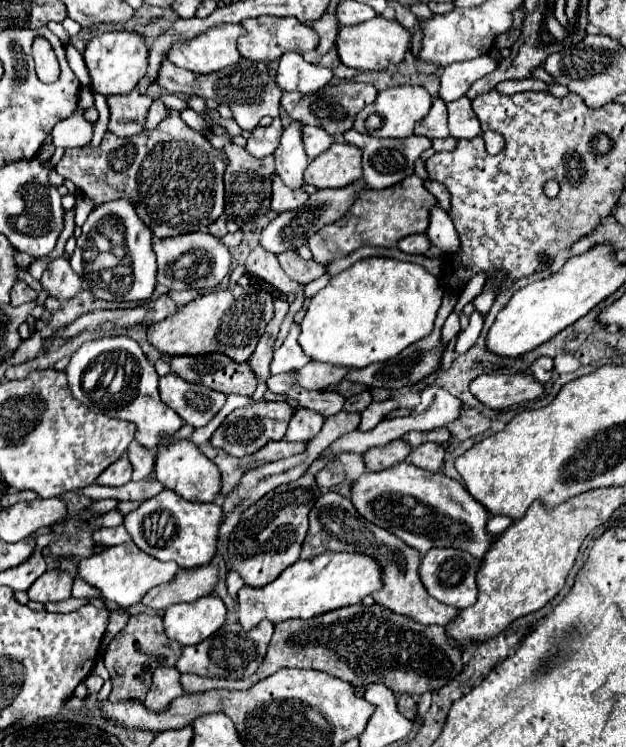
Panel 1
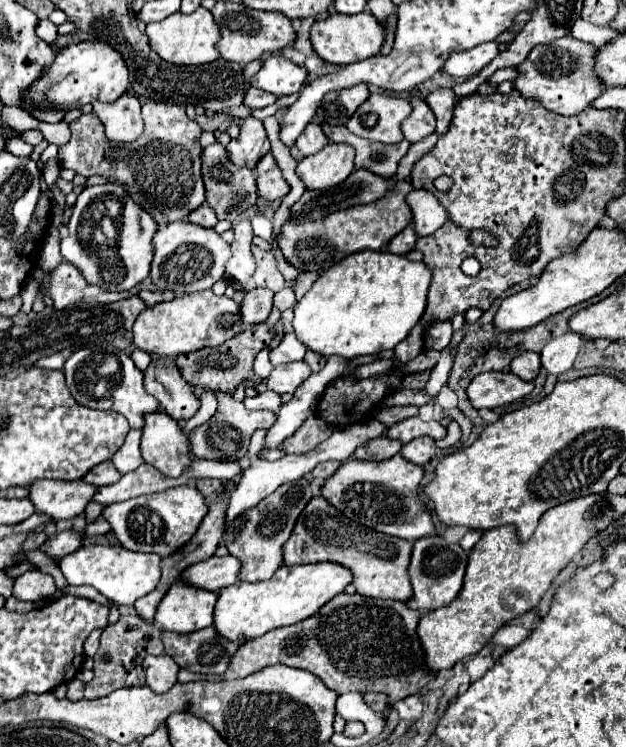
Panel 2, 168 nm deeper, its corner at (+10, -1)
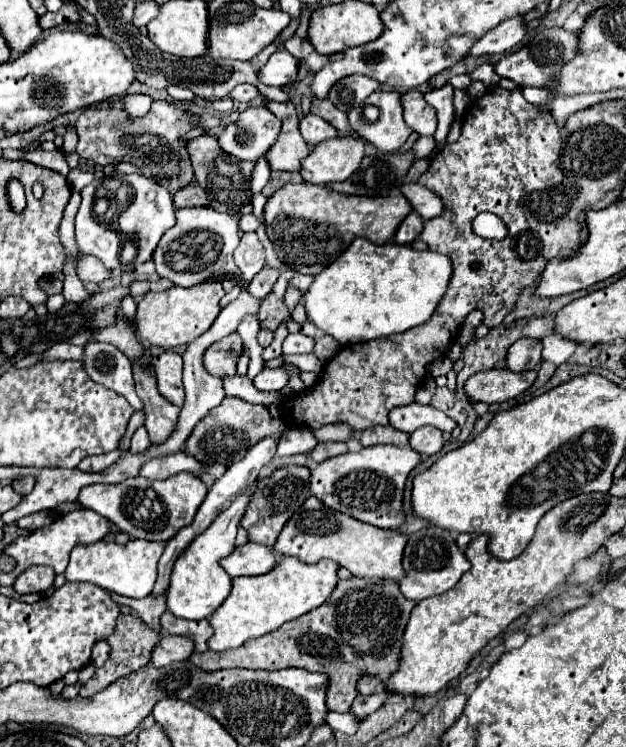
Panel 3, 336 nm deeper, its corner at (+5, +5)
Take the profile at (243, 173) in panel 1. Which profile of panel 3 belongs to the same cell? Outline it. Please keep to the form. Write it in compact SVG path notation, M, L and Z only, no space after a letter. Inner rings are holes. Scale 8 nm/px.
M216 136L192 138L192 140L186 142L186 148L190 152L196 182L202 184L202 188L206 188L206 196L210 200L210 206L218 212L238 214L242 210L242 206L250 202L250 196L252 196L250 174L252 174L254 162L244 162L244 160L238 160L238 158L222 152Z

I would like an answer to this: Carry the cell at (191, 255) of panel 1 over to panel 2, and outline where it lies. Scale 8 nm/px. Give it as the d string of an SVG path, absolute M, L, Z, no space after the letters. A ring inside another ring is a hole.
M171 222L165 228L159 228L153 236L153 262L151 262L151 278L153 284L159 290L171 290L175 292L175 296L183 296L183 294L191 294L191 292L199 292L199 290L207 290L211 288L219 278L223 278L225 274L225 262L231 256L229 244L211 228L201 228L195 226L191 222Z

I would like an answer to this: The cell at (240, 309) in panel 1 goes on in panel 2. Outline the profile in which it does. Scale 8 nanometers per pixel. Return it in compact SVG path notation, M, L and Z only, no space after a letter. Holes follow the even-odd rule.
M212 289L181 298L173 298L169 302L161 302L153 308L147 308L137 316L133 324L133 344L139 350L157 356L179 356L205 346L221 346L229 338L241 334L241 304L233 298L218 296Z

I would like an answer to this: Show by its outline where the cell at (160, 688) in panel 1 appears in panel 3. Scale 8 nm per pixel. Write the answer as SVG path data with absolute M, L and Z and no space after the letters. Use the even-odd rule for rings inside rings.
M162 634L162 640L152 650L152 664L156 668L162 668L176 660L188 660L192 652L194 652L194 640L186 640L186 636Z

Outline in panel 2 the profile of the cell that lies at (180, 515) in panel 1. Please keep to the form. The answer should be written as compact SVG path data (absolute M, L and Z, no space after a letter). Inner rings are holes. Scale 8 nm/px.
M175 486L163 492L109 504L103 510L103 518L111 524L111 530L115 538L121 542L121 546L133 552L159 554L161 558L181 550L199 528L205 514L207 514L205 498L195 486Z

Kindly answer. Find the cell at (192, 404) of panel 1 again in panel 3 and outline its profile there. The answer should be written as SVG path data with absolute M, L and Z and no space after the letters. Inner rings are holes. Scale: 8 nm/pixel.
M164 352L158 358L152 358L152 366L158 378L160 394L176 406L184 404L184 386L182 386L182 356L176 352Z

